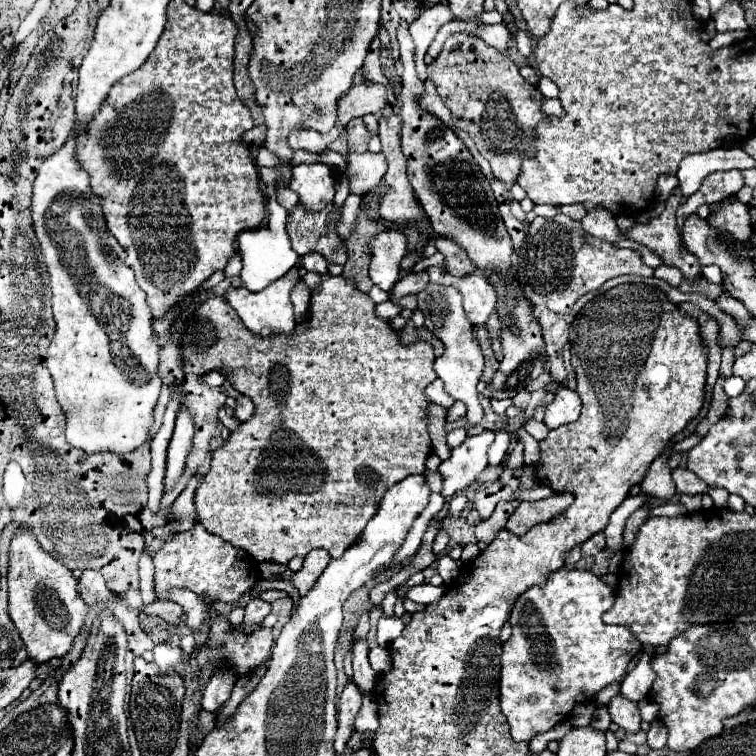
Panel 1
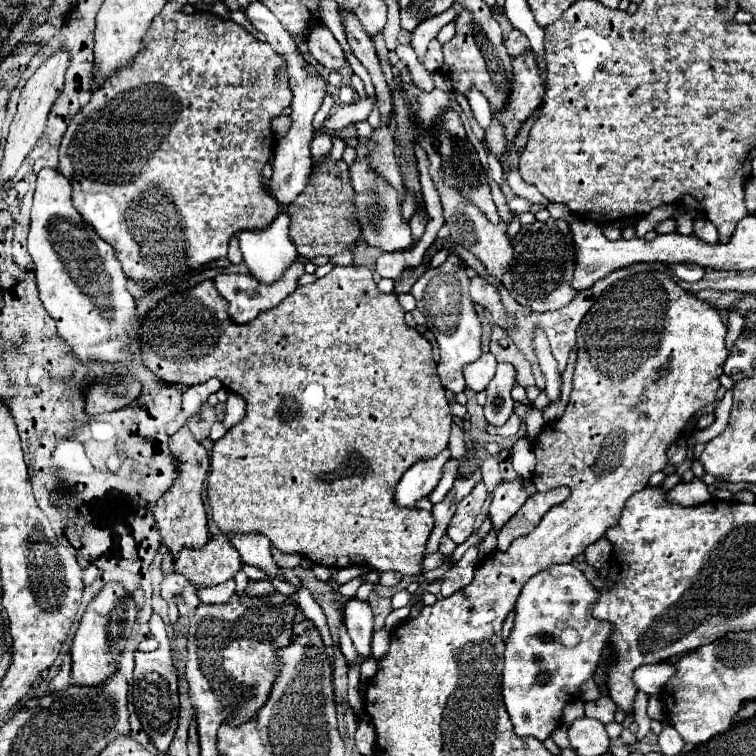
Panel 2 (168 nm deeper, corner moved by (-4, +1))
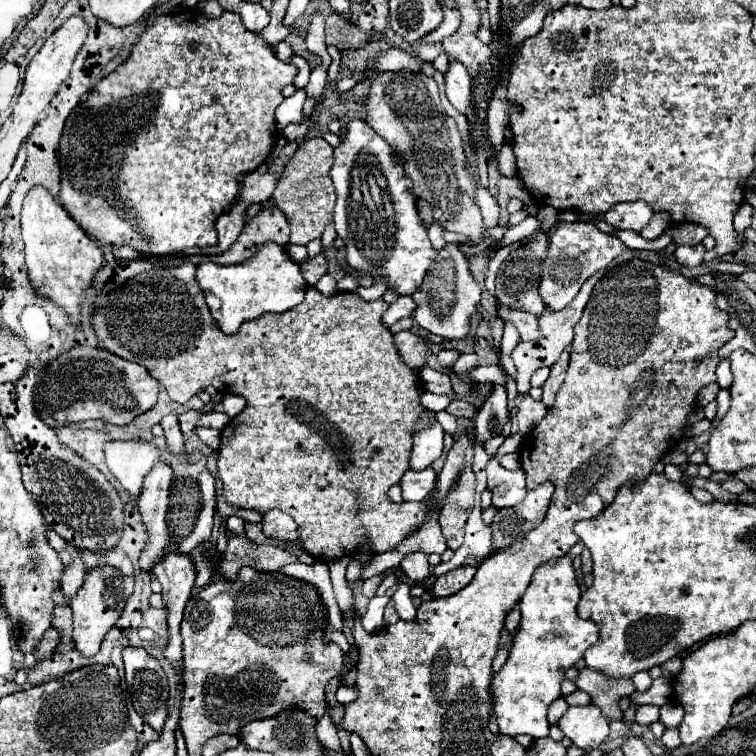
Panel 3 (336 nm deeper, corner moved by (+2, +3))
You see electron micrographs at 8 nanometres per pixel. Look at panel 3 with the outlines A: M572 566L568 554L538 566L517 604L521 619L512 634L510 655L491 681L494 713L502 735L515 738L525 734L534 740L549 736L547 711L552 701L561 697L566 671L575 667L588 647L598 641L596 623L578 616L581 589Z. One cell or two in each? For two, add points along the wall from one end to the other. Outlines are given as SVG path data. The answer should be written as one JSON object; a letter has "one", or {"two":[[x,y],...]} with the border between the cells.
{"A":"one"}

